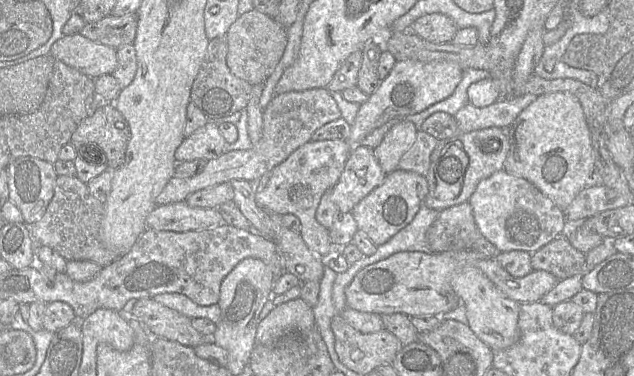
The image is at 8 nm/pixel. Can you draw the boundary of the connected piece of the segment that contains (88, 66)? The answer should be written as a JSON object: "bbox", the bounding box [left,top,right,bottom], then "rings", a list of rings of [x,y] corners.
{"bbox":[50,33,118,79],"rings":[[[79,33],[63,35],[52,45],[50,55],[92,79],[112,74],[118,66],[117,49]]]}

